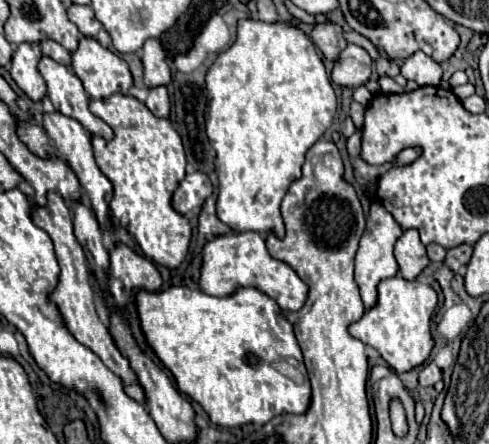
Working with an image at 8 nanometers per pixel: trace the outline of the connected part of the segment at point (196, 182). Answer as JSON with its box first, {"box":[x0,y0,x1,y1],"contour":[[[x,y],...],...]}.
{"box":[172,172,212,214],"contour":[[[192,172],[178,184],[172,196],[172,208],[180,214],[188,214],[194,208],[200,208],[204,200],[212,194],[212,184],[206,174]]]}

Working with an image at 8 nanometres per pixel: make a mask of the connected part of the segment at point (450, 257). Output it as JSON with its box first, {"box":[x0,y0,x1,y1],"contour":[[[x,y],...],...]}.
{"box":[446,244,472,272],"contour":[[[460,244],[456,248],[450,248],[446,254],[446,266],[452,272],[458,272],[462,266],[466,266],[472,258],[472,246],[470,244]]]}

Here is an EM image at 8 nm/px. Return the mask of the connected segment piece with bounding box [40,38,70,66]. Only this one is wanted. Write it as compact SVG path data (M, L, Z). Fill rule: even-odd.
M52 38L42 40L40 46L42 46L42 54L44 54L44 56L50 56L52 60L56 60L56 62L60 62L60 64L64 64L64 66L70 64L70 52L68 52L62 44L58 44L56 40L52 40Z

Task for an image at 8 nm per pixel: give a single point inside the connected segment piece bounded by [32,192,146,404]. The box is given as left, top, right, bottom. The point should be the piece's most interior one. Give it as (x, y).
(74, 298)

